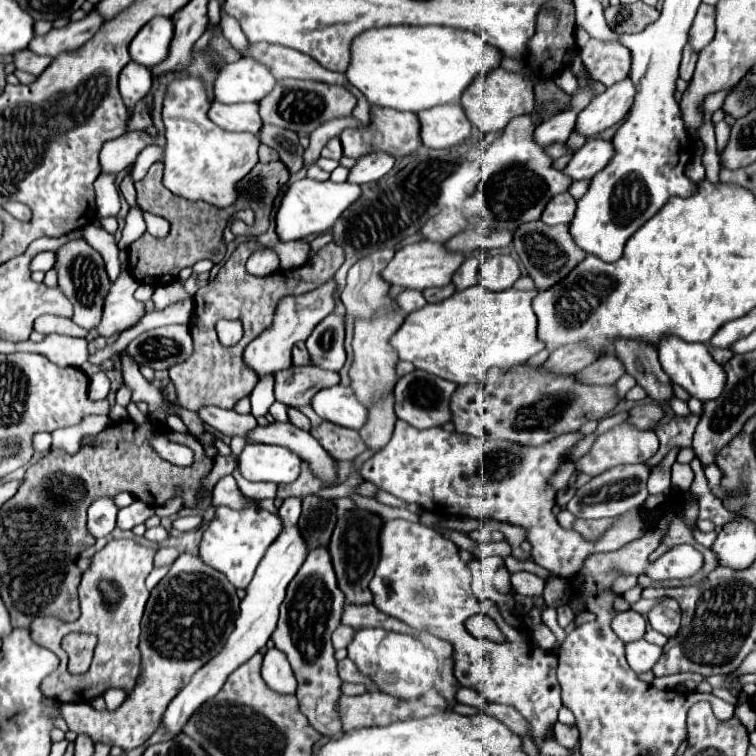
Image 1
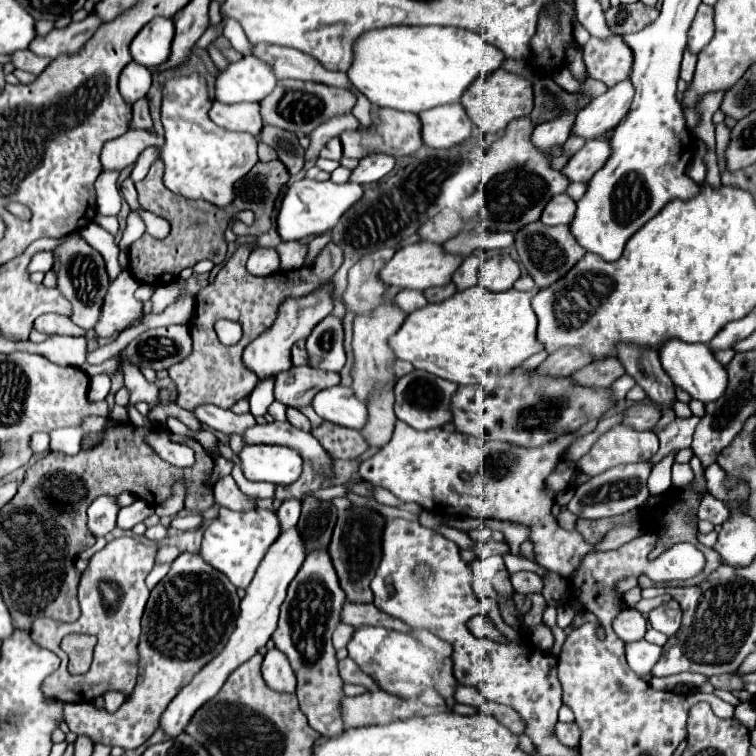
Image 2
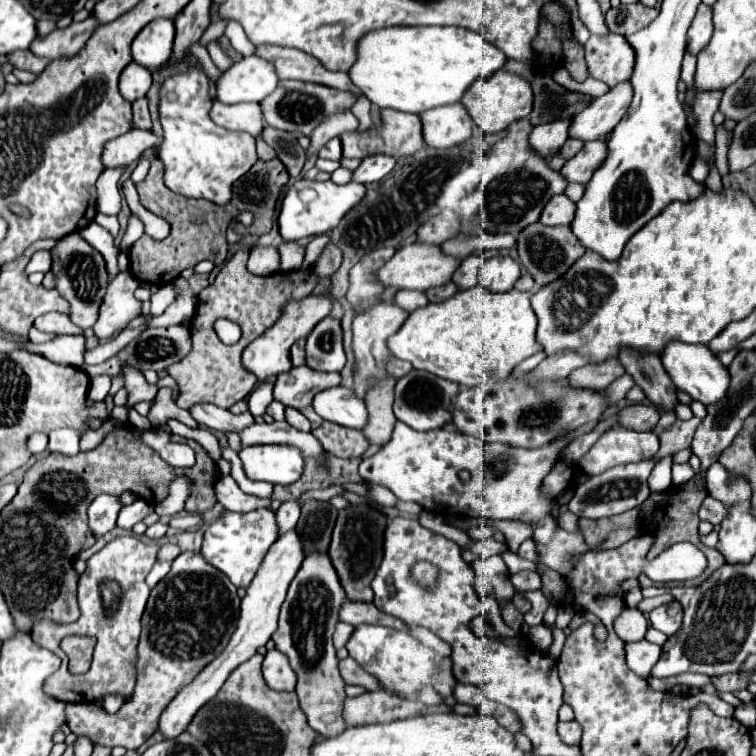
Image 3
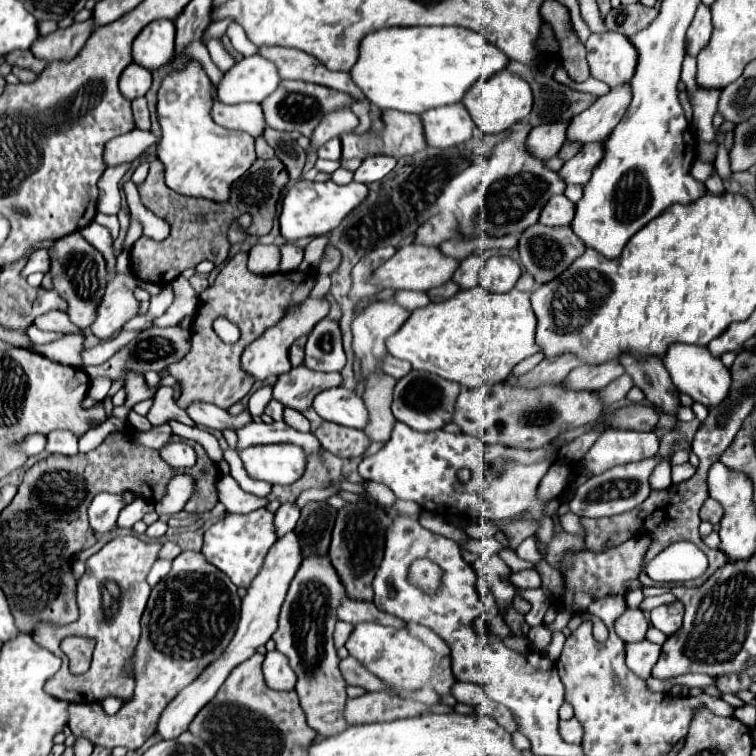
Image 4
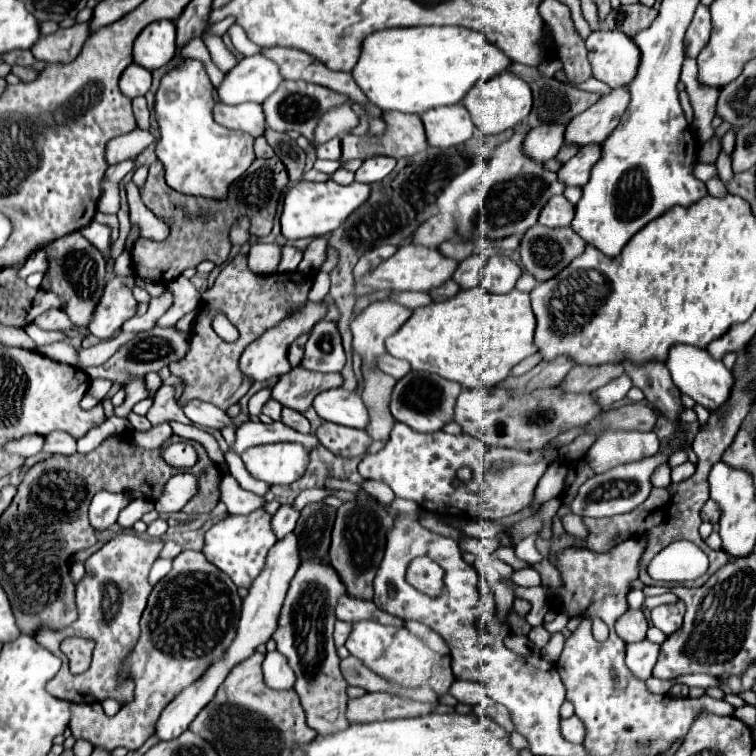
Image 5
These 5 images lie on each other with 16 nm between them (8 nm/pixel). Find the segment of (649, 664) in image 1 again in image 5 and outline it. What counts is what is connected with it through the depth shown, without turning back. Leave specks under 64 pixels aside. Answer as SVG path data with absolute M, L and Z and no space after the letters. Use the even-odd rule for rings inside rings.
M650 640L626 644L626 666L640 680L648 680L652 676L654 664L658 660L658 652L660 652L660 646Z

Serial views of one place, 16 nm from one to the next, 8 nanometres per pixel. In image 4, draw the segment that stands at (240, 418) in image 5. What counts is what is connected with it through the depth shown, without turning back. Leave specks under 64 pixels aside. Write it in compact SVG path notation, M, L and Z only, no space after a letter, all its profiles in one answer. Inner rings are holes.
M194 402L192 406L188 406L188 414L190 418L204 428L214 428L214 430L234 430L238 432L240 428L244 428L246 424L252 422L250 412L242 412L238 416L232 416L228 410L222 410L214 404L206 404L206 402Z

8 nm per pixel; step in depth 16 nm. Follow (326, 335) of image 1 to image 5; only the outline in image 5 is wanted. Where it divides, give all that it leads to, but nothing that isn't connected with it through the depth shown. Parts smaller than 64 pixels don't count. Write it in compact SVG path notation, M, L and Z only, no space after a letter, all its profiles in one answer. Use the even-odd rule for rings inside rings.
M320 320L306 342L302 366L314 372L340 372L344 364L346 356L336 322Z

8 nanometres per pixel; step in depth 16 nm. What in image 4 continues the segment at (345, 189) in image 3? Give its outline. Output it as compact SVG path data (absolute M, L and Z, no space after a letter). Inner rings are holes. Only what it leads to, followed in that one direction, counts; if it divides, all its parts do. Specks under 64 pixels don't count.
M298 180L294 182L282 202L282 212L280 212L280 234L284 236L286 242L294 242L306 236L322 236L332 232L356 204L364 200L366 186L358 182L350 182L346 186L334 184L332 180L328 182L310 182L310 180Z

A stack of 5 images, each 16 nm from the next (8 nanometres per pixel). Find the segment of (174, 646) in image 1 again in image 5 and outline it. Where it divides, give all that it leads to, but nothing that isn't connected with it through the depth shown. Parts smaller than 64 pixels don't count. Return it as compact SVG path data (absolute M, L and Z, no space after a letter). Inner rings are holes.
M186 550L186 552L178 554L174 558L172 570L152 588L148 606L140 620L140 626L142 626L140 640L138 640L134 652L126 660L126 668L132 674L132 680L136 682L134 700L130 704L124 704L120 708L120 712L114 716L106 716L104 710L99 710L99 707L95 707L93 704L73 703L68 728L72 730L74 738L76 740L86 738L94 746L102 746L106 750L114 750L118 746L124 746L126 750L138 750L154 734L154 726L156 726L162 710L168 706L168 702L172 702L188 684L196 682L200 678L200 674L204 674L204 670L212 662L222 658L222 654L226 652L226 648L230 646L230 642L236 636L240 608L242 608L242 600L236 592L234 582L224 572L220 572L214 564L210 564L202 552Z

